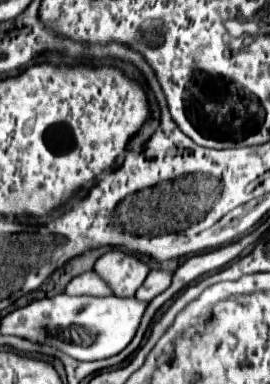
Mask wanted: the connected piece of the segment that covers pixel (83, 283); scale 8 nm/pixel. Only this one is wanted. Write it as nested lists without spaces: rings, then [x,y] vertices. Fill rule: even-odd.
[[[92,270],[92,272],[84,272],[82,276],[76,276],[68,286],[66,286],[66,294],[70,296],[82,296],[82,294],[90,294],[90,296],[110,296],[110,286]]]

